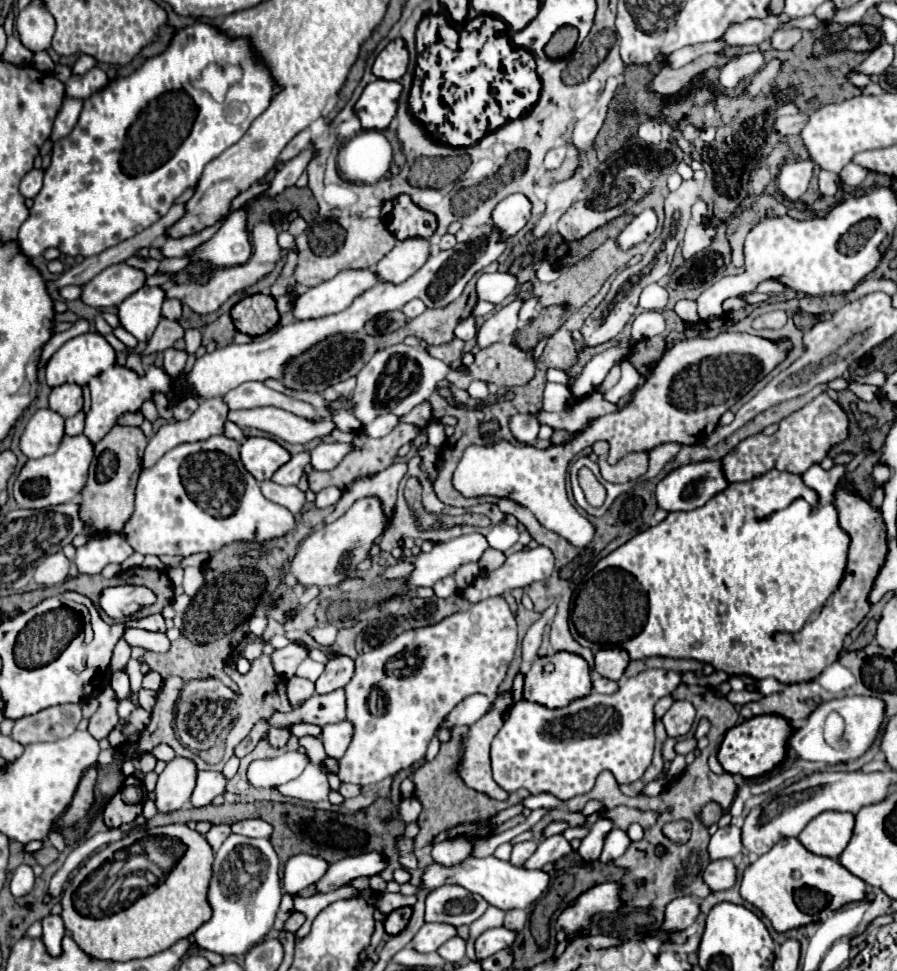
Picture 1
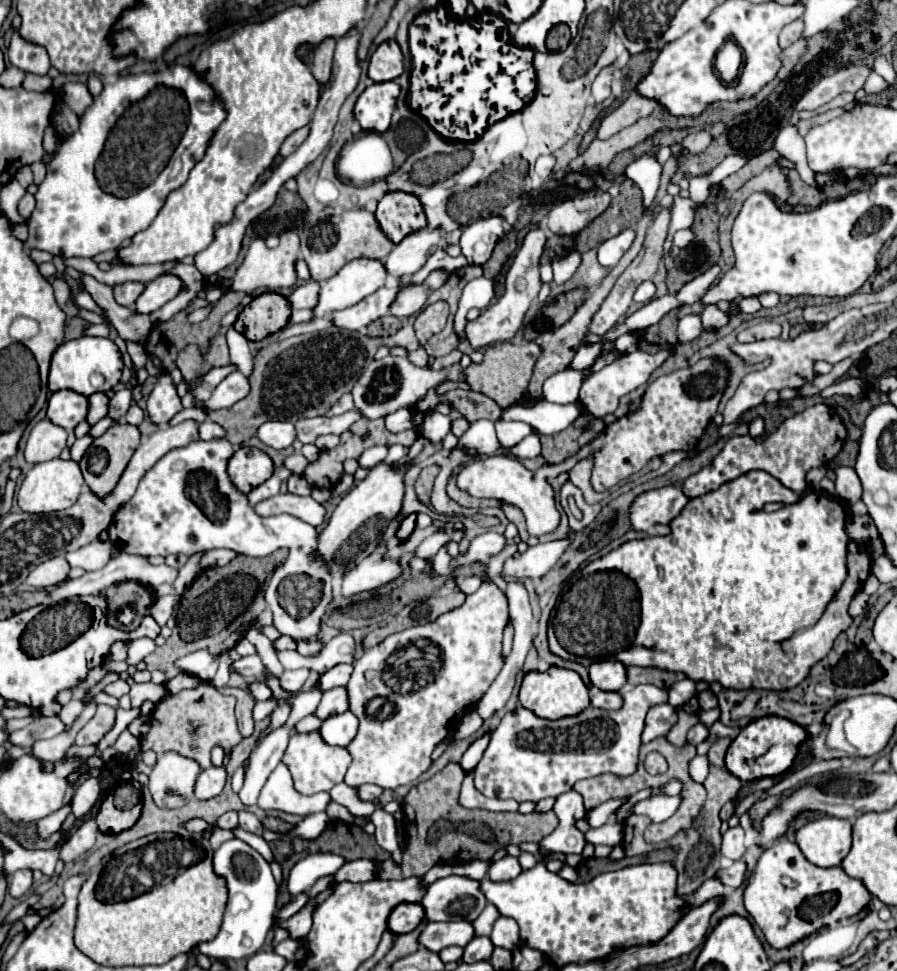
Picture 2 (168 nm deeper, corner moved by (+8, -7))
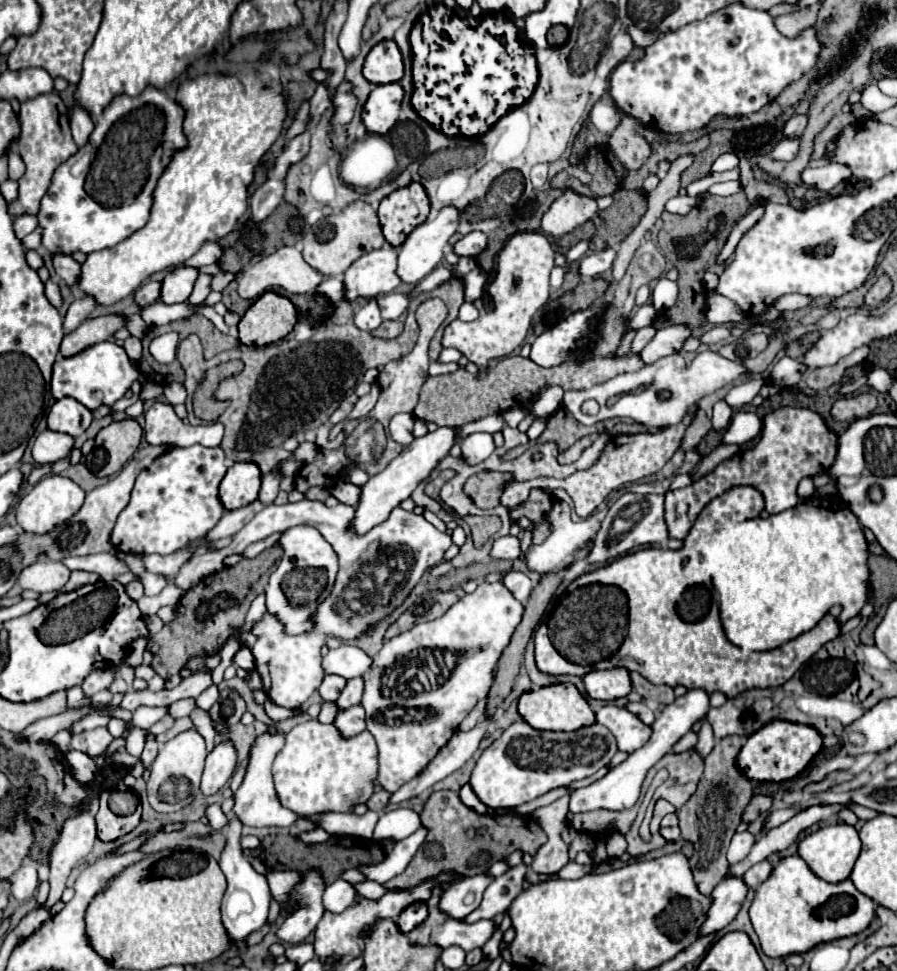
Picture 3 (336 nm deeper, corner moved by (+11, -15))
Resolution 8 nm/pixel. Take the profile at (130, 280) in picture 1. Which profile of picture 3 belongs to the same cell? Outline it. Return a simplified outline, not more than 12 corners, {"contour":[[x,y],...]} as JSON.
{"contour":[[147,281],[135,291],[139,305],[151,305],[161,295],[161,281]]}

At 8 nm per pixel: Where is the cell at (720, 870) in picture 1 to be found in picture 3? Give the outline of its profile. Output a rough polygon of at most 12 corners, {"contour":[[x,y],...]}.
{"contour":[[769,861],[753,865],[743,875],[751,889],[769,879],[773,865]]}

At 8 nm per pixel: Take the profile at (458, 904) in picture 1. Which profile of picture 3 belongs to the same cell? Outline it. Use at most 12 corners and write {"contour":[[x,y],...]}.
{"contour":[[479,873],[443,891],[439,907],[463,919],[493,877]]}

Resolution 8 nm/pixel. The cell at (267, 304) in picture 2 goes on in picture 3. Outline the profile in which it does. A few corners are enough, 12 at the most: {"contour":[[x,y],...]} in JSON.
{"contour":[[275,291],[239,323],[239,341],[269,345],[297,323],[297,307]]}

